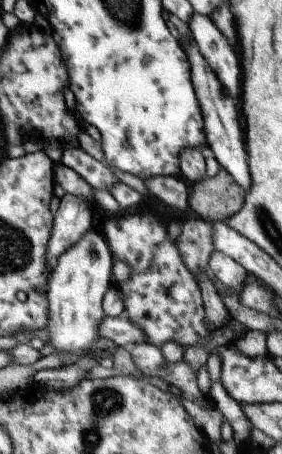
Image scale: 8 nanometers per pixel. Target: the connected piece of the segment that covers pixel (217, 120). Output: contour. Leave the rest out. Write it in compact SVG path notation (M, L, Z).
M194 38L185 44L181 43L190 64L191 82L200 107L202 107L203 130L210 151L216 161L237 181L237 184L246 193L251 186L251 177L244 147L244 133L238 121L238 111L234 99L224 91L224 86L219 77L214 73L211 65L206 61L203 53L199 50Z

